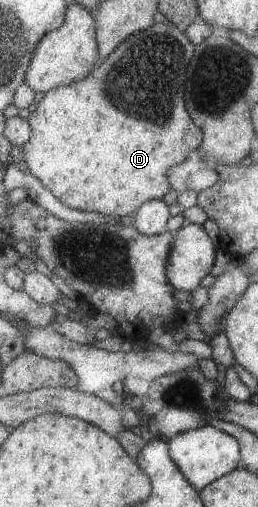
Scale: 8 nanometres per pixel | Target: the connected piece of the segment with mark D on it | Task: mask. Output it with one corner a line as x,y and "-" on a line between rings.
154,24
150,30
146,29
129,36
86,78
54,88
39,97
28,119
33,127
32,138
23,146
24,154
26,154
25,164
28,170
34,176
40,178
44,186
65,206
72,209
115,215
116,217
126,216
132,214
132,212
137,212
149,200
164,198
173,188
168,176
168,169
184,162
194,151
200,148
205,138
205,131
192,120
192,116
186,108
186,100
184,100
184,94
186,94
186,68
188,68
188,64
194,56
194,50
196,50
194,42
176,24

